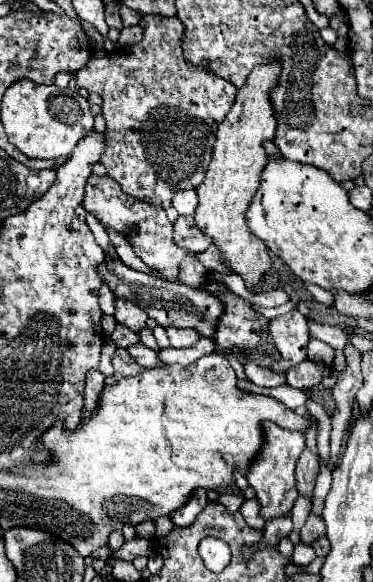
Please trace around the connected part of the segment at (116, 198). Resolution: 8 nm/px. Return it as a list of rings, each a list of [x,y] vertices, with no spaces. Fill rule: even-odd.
[[[90,175],[88,183],[86,183],[86,195],[82,201],[82,207],[92,213],[106,229],[114,229],[118,231],[134,249],[134,253],[152,269],[156,269],[164,279],[168,281],[176,281],[178,277],[178,265],[180,261],[190,255],[186,249],[178,247],[174,243],[172,237],[172,223],[166,217],[166,211],[160,207],[154,207],[152,203],[144,203],[142,199],[134,199],[126,193],[122,193],[122,187],[118,187],[118,183],[114,179],[110,179],[108,175],[98,177],[98,175]],[[130,227],[134,227],[136,235],[128,235],[126,231],[130,231]]]

